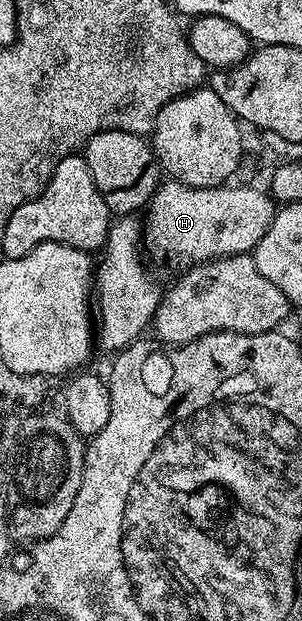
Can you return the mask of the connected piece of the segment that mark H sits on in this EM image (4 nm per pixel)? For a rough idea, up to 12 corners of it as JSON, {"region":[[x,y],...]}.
{"region":[[164,180],[145,249],[187,271],[250,254],[277,202],[266,188]]}

